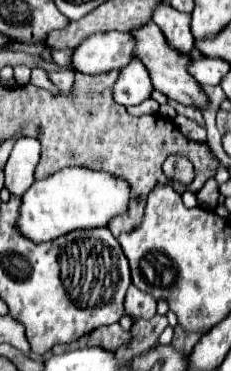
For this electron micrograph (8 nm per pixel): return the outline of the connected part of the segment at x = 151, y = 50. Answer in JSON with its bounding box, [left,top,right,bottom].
[131,22,207,108]

